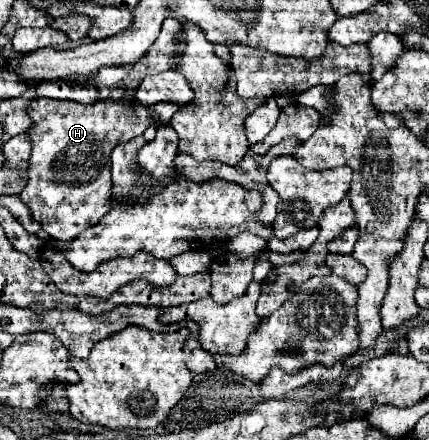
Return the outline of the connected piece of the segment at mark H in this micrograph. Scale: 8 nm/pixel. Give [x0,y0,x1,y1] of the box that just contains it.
[19,98,161,242]

